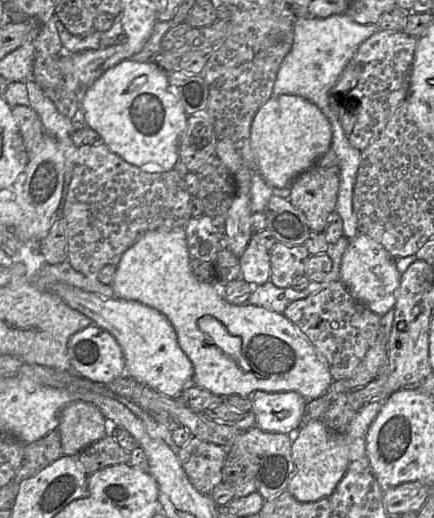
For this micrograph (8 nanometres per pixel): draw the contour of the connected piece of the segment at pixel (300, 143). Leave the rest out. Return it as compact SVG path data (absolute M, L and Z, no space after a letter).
M282 94L272 96L256 113L250 133L250 145L257 171L270 187L290 186L300 174L311 168L331 148L332 129L327 117L308 99Z

